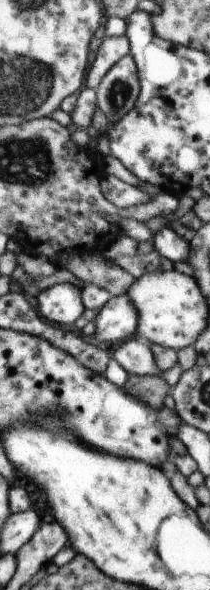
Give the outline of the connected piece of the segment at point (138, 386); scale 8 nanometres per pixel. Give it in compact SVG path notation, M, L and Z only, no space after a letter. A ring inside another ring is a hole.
M128 375L122 389L143 401L145 405L153 409L161 409L161 401L167 393L167 383L158 376Z

